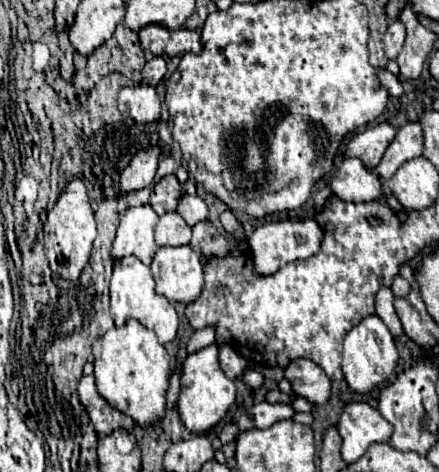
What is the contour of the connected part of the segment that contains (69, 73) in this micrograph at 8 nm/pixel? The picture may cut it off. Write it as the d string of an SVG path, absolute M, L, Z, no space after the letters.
M63 54L61 62L59 62L59 70L61 70L61 76L63 76L65 80L71 80L71 78L73 78L73 72L75 72L73 54Z

